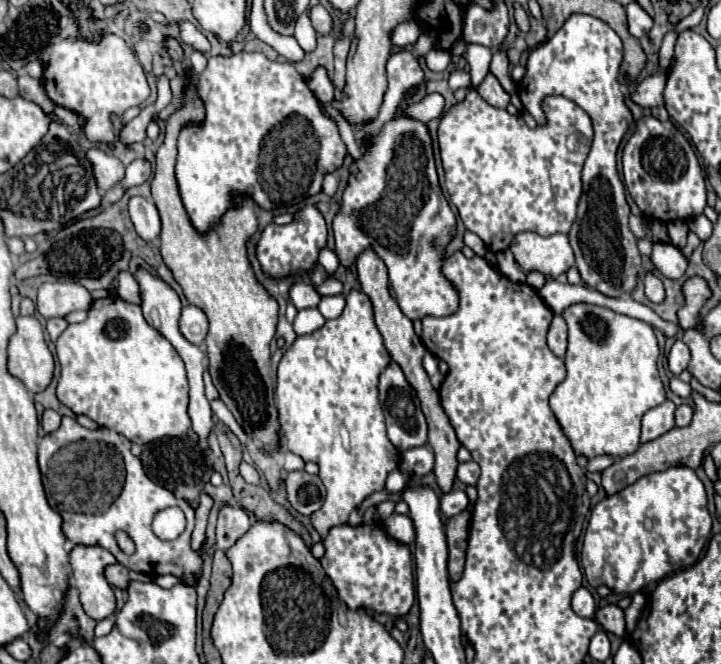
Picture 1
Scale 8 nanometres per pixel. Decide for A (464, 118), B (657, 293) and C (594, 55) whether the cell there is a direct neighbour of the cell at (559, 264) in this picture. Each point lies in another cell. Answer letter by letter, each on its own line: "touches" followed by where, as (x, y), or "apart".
A: touches (535, 232)
B: apart
C: touches (571, 248)

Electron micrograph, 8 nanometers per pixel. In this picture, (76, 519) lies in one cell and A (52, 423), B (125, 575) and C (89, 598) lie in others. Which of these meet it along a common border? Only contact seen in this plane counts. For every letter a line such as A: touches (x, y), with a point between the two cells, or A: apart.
A: touches (56, 428)
B: touches (134, 570)
C: touches (99, 546)

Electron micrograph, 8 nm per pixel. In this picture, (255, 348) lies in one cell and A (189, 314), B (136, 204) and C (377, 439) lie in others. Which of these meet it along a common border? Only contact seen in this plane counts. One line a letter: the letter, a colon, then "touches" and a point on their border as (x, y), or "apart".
A: touches (206, 317)
B: touches (159, 216)
C: touches (278, 413)

